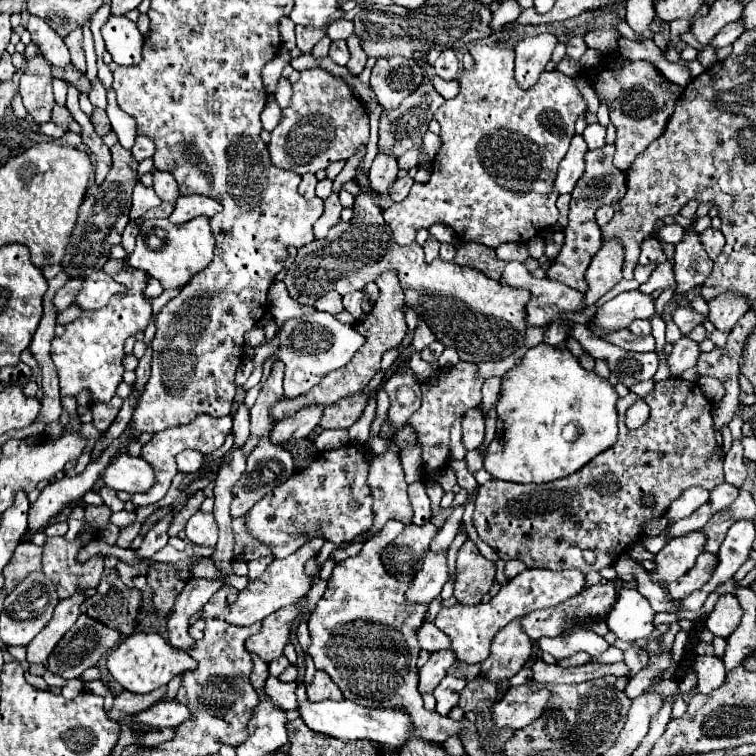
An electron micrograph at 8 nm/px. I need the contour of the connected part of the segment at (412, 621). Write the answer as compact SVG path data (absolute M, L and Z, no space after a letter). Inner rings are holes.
M390 521L382 535L364 543L356 557L336 563L328 587L308 617L310 647L316 669L326 671L340 687L344 699L372 709L402 709L410 715L414 737L444 743L452 733L460 735L460 721L426 711L418 693L418 627L424 623L428 605L406 601L410 583L402 583L386 573L380 551L404 529L400 521Z

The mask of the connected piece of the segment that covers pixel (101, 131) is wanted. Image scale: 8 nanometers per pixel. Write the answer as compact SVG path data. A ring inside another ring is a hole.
M94 109L94 115L92 115L92 125L94 125L94 129L96 129L96 133L102 137L102 135L106 135L112 127L110 127L110 121L108 121L108 117L106 117L106 111L102 111L102 109Z

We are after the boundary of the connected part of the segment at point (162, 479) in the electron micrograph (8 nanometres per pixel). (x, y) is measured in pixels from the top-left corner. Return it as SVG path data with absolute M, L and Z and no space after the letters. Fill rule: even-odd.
M202 415L202 417L196 417L190 425L184 425L184 427L178 427L178 429L166 429L166 431L154 433L152 441L144 445L144 449L142 449L142 457L144 457L146 461L150 461L150 465L154 467L154 473L156 473L158 481L150 487L150 491L132 495L132 503L134 503L136 507L144 507L144 505L152 505L152 503L160 501L160 499L168 493L170 483L172 483L174 475L178 473L174 457L176 457L180 451L184 451L184 449L196 449L196 451L202 451L204 455L210 455L210 453L214 453L216 449L222 447L222 443L226 441L226 435L228 435L230 431L232 431L232 417L230 417L230 415L226 415L226 417L218 417L218 419L212 419L212 417Z

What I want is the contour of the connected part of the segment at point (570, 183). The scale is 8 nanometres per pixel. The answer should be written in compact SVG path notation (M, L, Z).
M574 135L570 149L568 149L566 157L562 159L562 163L558 167L558 175L554 179L554 189L558 193L572 193L578 177L582 177L586 151L588 149L586 149L586 143L582 141L582 135Z

